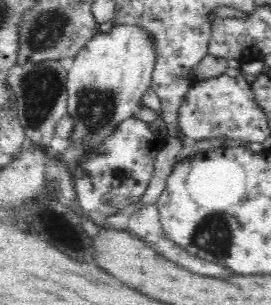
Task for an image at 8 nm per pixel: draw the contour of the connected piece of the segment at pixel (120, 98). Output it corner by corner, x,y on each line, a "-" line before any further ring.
137,25
113,26
109,32
95,34
75,55
73,66
66,73
65,86
68,93
68,114
73,118
75,127
70,138
70,148
57,159
65,162
71,175
80,163
80,157
96,144
103,144
107,135
124,120
133,117
135,107
139,107
145,90
152,84
152,73
158,60
157,39
150,28

